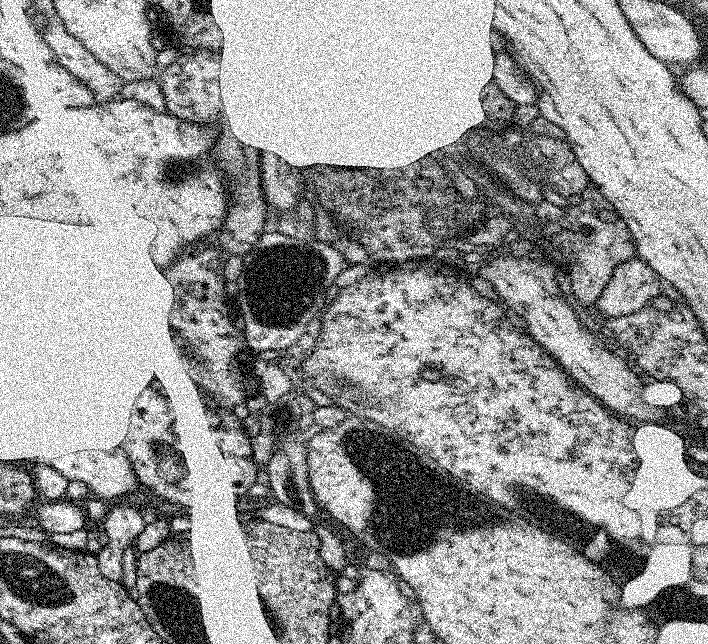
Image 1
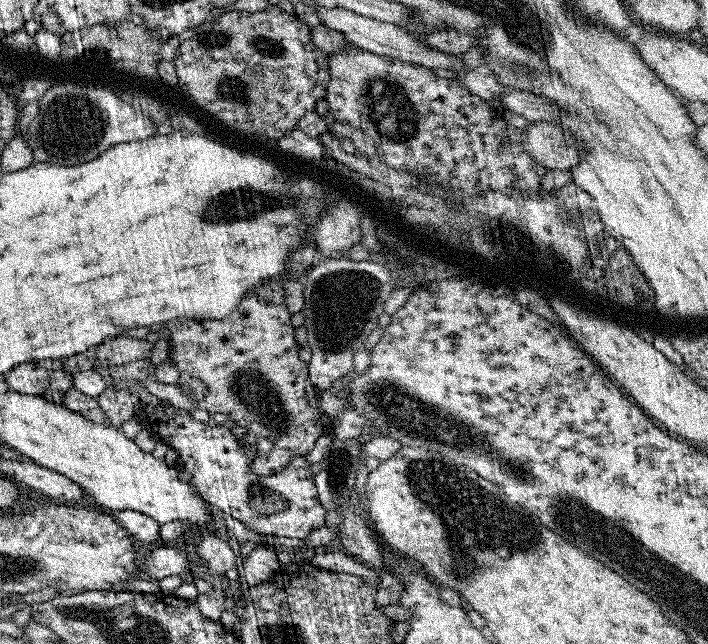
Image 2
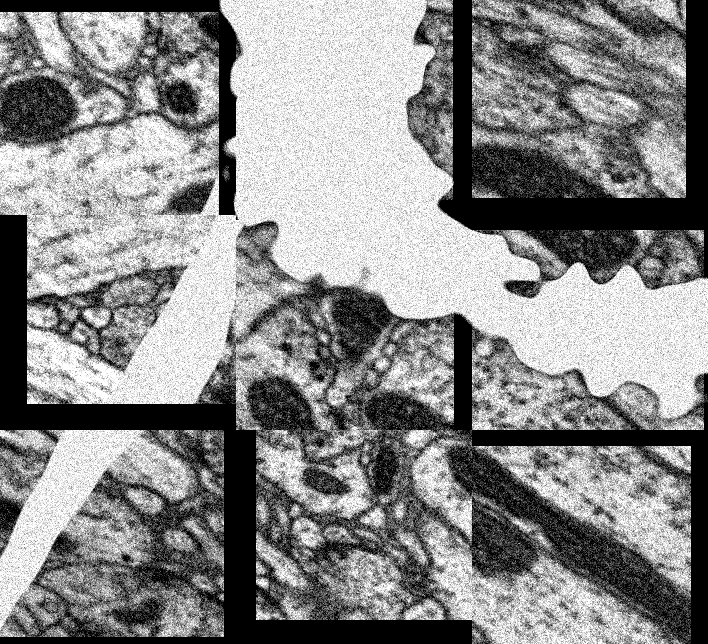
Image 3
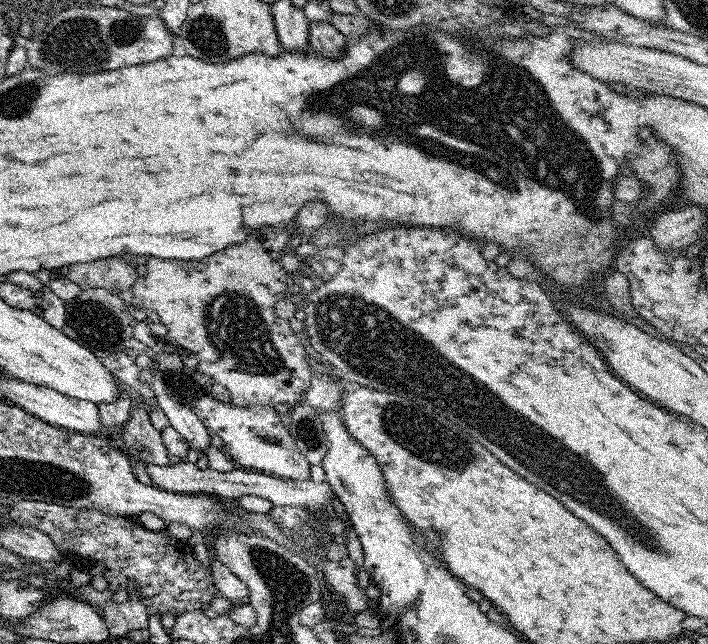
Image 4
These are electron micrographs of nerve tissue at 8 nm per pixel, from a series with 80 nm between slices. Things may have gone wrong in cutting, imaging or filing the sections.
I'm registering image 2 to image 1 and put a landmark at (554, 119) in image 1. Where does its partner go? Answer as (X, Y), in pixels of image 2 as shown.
(579, 186)

